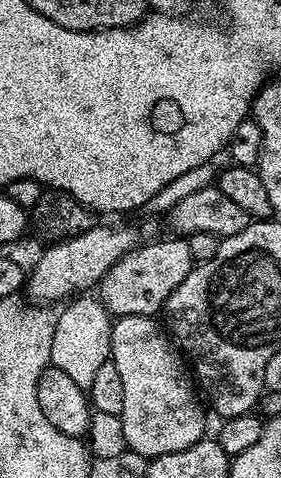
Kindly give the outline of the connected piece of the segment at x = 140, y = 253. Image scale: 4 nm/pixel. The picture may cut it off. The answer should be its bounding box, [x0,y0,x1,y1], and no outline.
[100,239,196,317]

